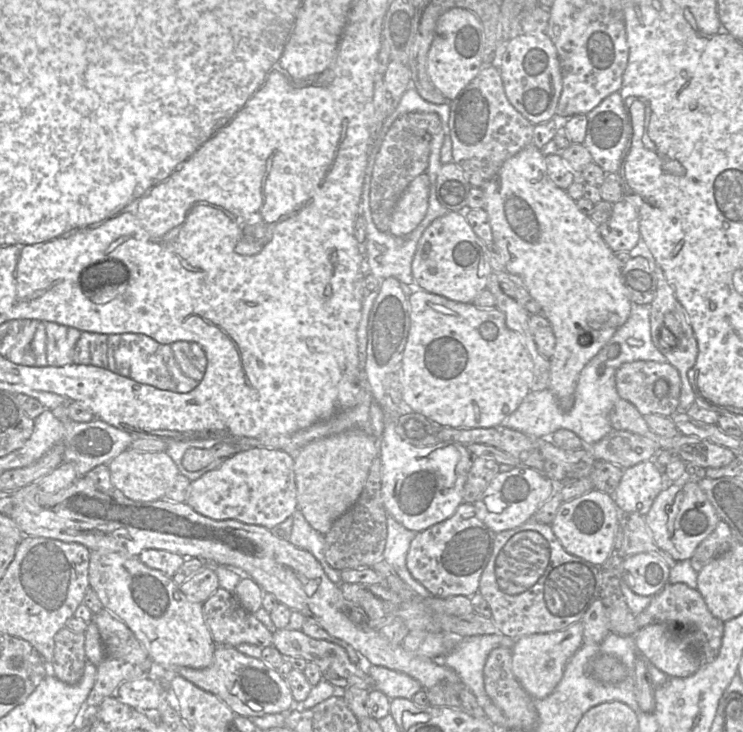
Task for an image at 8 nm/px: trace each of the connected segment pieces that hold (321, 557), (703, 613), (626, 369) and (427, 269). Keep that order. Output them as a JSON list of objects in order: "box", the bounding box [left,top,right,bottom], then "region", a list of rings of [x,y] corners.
[{"box":[289,508,341,584],"region":[[[297,508],[293,513],[292,532],[289,542],[294,546],[310,552],[322,566],[327,577],[335,584],[341,584],[341,571],[332,568],[325,559],[324,535],[316,531]]]},{"box":[635,583,724,664],"region":[[[667,583],[653,596],[650,604],[635,615],[635,619],[639,629],[650,624],[665,623],[675,629],[689,630],[693,640],[691,647],[698,653],[703,664],[712,662],[719,653],[724,635],[724,622],[712,614],[697,589],[684,583]]]},{"box":[615,360,681,417],"region":[[[637,360],[624,363],[616,371],[615,382],[620,399],[631,403],[642,416],[657,414],[669,417],[678,411],[681,378],[678,370],[669,362]]]},{"box":[412,211,493,303],"region":[[[449,211],[435,219],[420,237],[412,261],[412,273],[425,291],[471,303],[487,288],[493,270],[486,244],[475,234],[465,215]]]}]

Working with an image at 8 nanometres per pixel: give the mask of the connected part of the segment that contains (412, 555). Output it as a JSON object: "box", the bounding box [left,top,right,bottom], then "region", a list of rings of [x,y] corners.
{"box":[406,503,495,597],"region":[[[462,503],[448,519],[419,532],[412,540],[406,565],[411,575],[435,597],[471,597],[478,593],[480,576],[492,554],[495,532],[475,514],[472,503]]]}

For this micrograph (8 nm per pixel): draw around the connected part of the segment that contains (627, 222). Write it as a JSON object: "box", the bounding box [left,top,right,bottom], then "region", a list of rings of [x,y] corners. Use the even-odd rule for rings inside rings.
{"box":[598,200,641,252],"region":[[[627,200],[613,203],[610,218],[598,226],[598,230],[614,252],[630,252],[641,241],[639,215]]]}

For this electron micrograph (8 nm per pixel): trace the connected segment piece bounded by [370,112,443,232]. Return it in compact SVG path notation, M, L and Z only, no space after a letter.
M410 112L398 117L387 132L378 153L372 174L370 190L370 207L373 220L379 230L390 232L390 222L396 204L410 182L421 173L426 173L430 156L432 137L443 132L440 117L433 112Z

